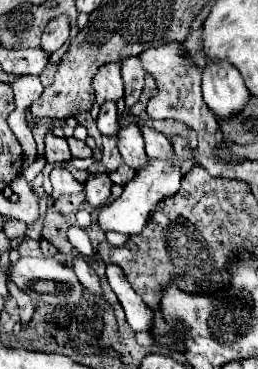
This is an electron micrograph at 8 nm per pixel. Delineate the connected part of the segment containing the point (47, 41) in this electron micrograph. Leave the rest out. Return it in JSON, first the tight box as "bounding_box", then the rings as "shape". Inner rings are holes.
{"bounding_box":[42,16,70,52],"shape":[[[56,16],[42,34],[42,48],[46,52],[56,52],[64,42],[70,38],[70,18],[68,16]]]}

